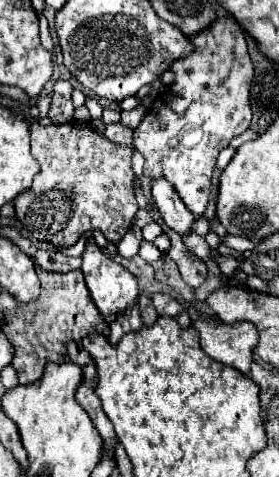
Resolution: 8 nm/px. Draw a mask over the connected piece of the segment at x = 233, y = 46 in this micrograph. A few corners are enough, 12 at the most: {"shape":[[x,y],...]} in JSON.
{"shape":[[228,17],[190,39],[134,131],[148,179],[200,219],[218,151],[250,127]]}

